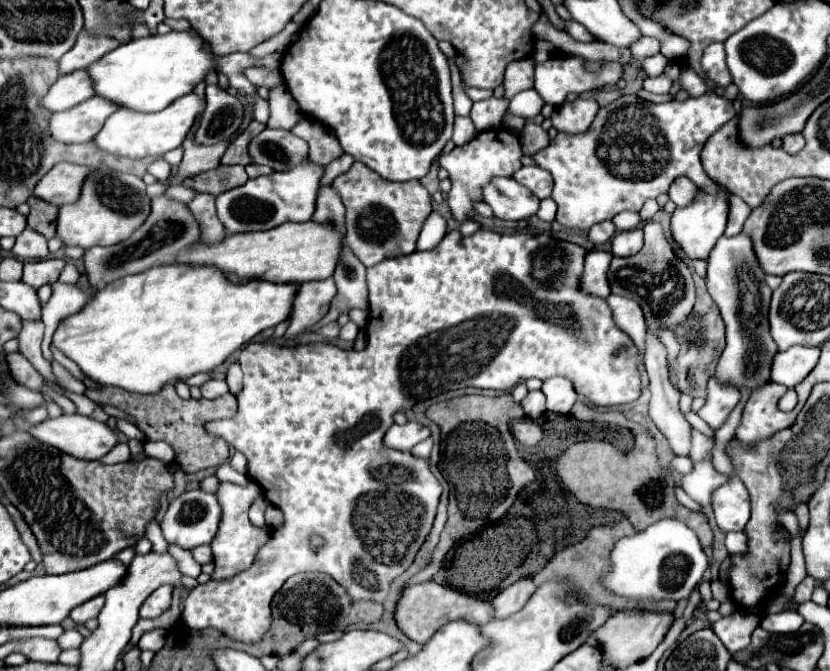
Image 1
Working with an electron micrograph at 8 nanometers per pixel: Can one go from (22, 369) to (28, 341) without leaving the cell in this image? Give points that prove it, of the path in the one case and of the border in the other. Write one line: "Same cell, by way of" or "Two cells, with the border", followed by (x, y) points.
Two cells, with the border (18, 352), (29, 363), (33, 364), (33, 367), (44, 377), (47, 383)

